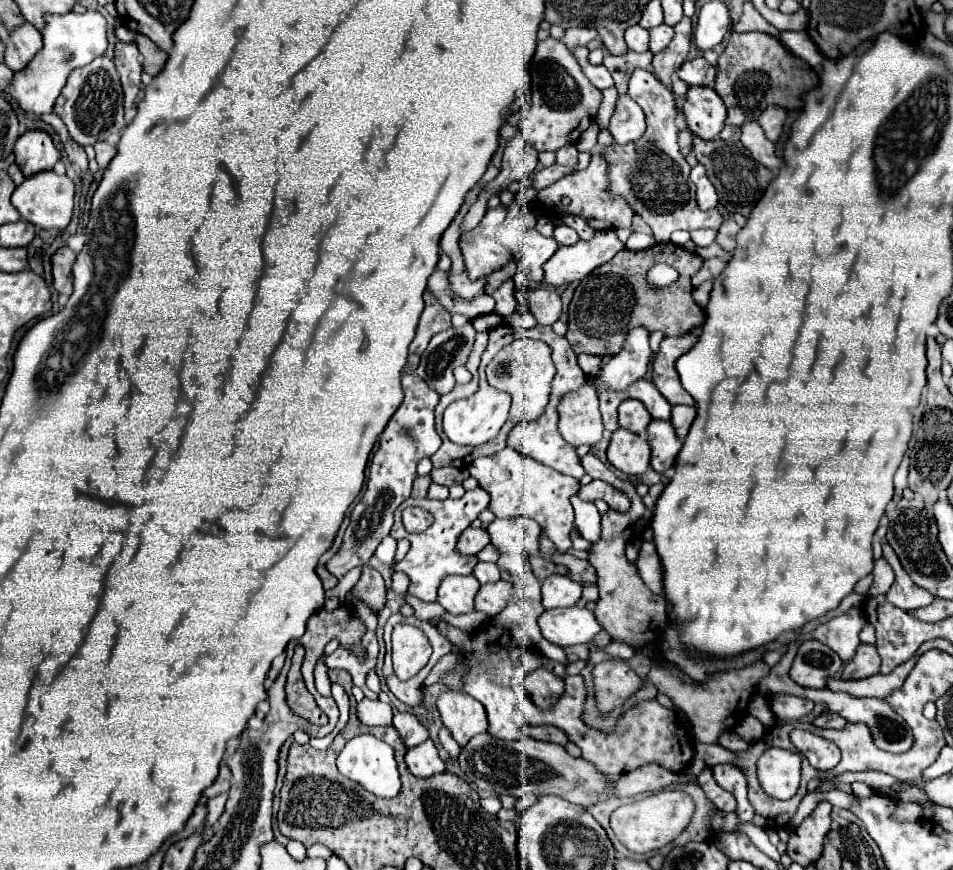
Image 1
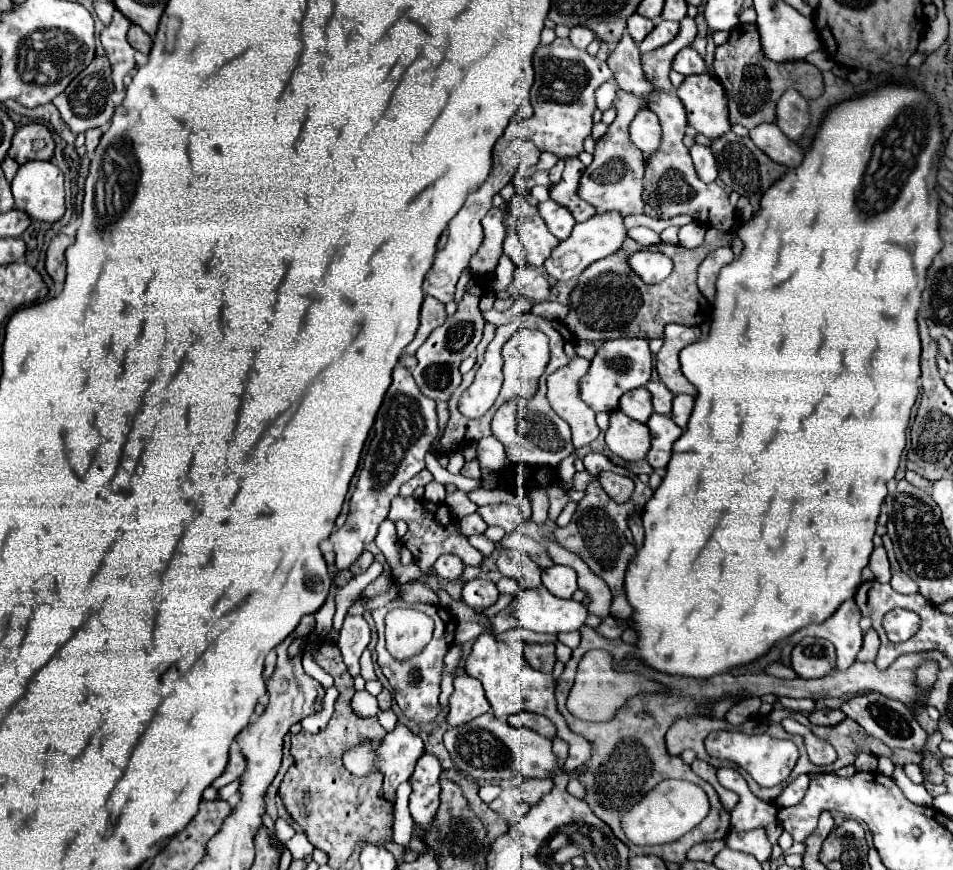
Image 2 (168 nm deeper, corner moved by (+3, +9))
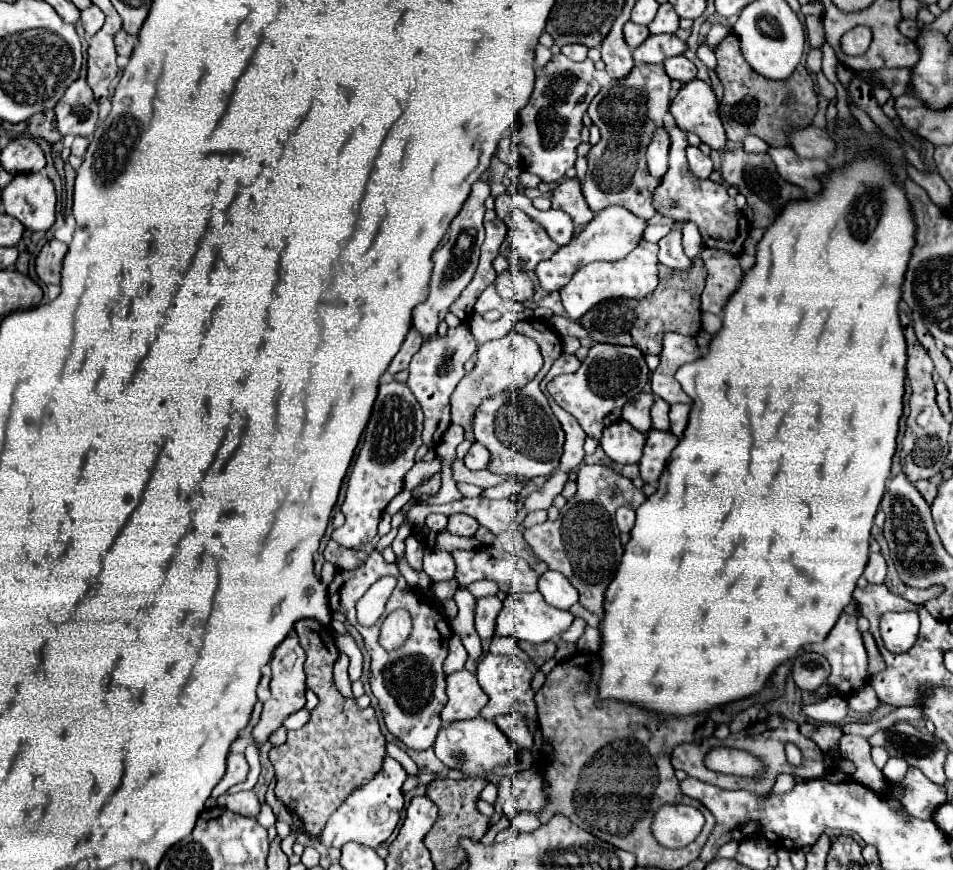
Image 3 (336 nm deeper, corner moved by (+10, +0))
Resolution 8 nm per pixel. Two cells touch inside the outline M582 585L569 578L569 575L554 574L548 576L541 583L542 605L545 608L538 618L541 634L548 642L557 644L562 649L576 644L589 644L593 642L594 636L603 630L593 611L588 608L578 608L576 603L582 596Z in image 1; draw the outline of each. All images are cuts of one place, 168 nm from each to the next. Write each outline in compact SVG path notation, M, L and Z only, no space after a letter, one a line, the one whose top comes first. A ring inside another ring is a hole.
M554 574L548 576L546 580L541 583L541 596L542 605L546 610L552 610L553 608L575 606L580 601L582 596L582 585L569 578L569 575Z
M575 606L544 610L538 618L541 634L562 649L576 644L589 644L603 630L593 611Z

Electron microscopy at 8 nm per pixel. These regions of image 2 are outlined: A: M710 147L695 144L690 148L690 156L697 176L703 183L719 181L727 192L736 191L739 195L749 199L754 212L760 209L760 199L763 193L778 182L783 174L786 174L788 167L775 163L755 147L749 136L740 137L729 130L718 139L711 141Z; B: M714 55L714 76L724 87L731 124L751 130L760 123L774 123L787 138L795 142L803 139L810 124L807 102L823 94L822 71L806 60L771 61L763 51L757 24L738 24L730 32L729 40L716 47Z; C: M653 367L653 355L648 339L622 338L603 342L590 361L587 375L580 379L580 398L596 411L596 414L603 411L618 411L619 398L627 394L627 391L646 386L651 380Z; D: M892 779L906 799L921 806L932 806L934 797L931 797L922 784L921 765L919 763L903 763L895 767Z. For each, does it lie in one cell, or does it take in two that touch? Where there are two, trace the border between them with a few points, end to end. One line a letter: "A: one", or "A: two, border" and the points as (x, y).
A: two, border (710, 147), (717, 167), (718, 180)
B: two, border (807, 100), (797, 90), (790, 87), (775, 104), (774, 122)
C: one
D: two, border (902, 765), (901, 769), (914, 782), (921, 784)

